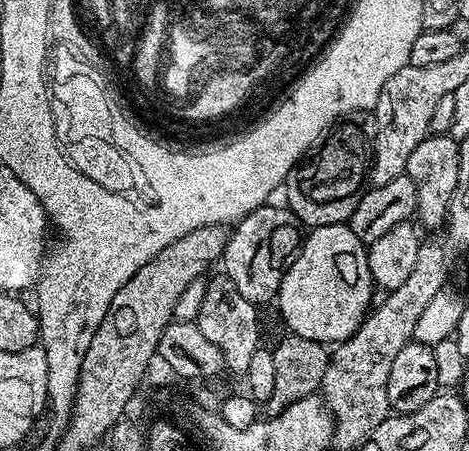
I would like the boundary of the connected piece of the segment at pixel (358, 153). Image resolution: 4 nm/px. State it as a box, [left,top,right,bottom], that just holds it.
[284,112,373,229]

